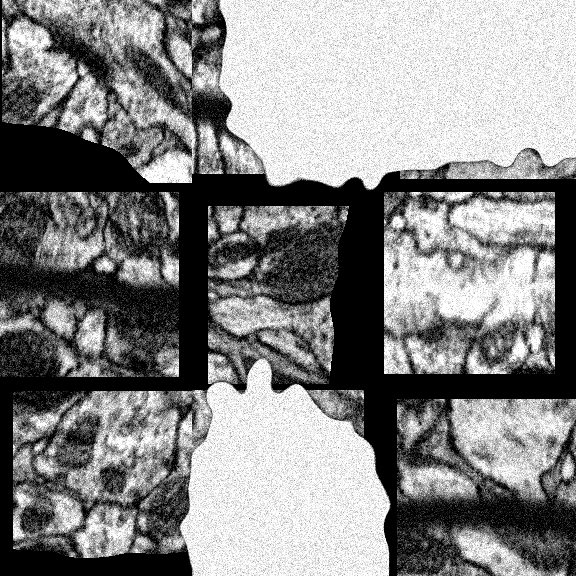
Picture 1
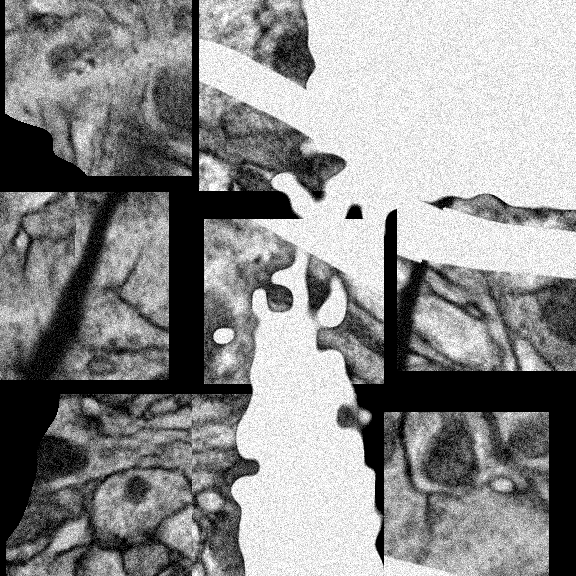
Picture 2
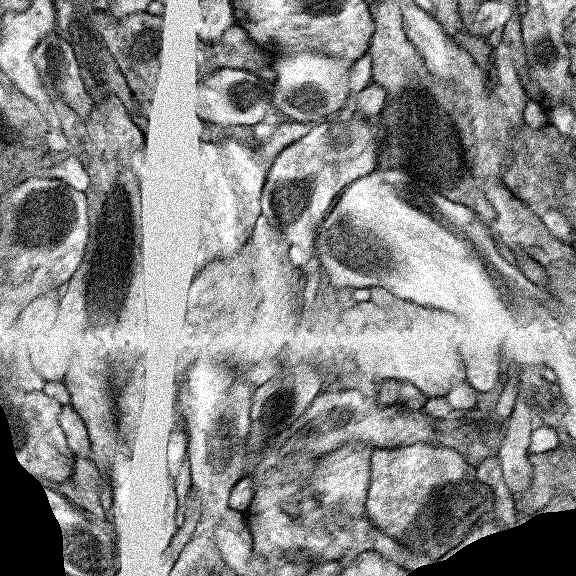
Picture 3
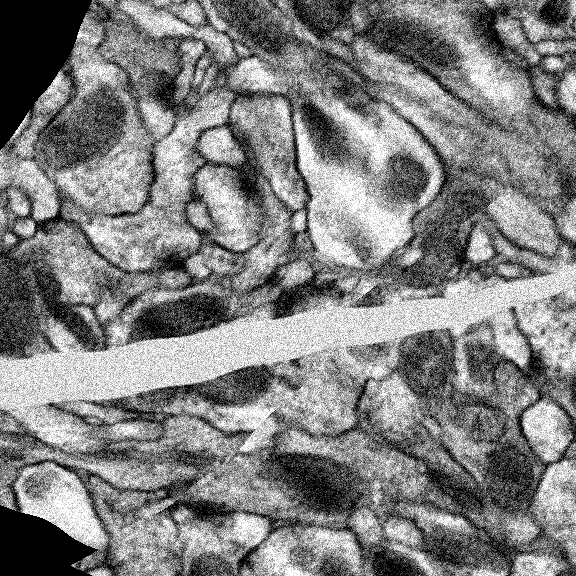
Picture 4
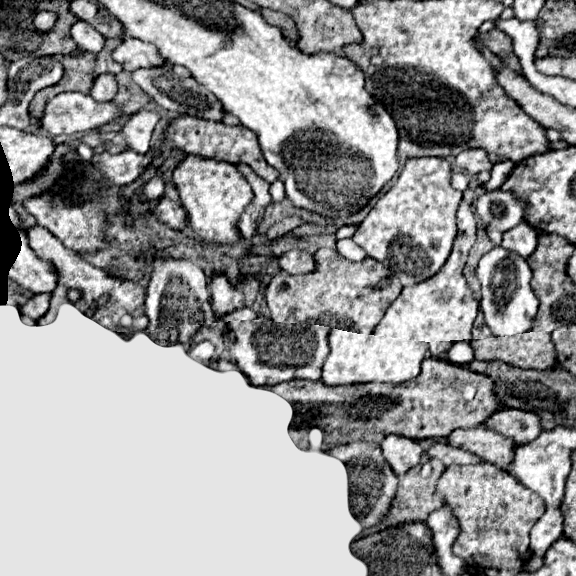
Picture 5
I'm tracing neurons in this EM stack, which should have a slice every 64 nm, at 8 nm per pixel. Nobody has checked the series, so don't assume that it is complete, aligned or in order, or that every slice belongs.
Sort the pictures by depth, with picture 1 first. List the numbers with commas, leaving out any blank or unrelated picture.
1, 4, 2, 3, 5

